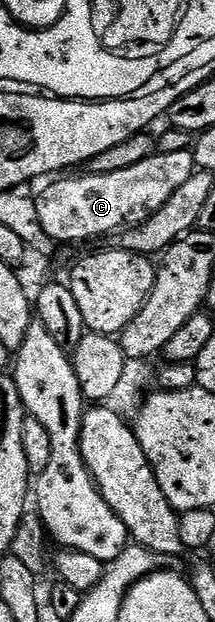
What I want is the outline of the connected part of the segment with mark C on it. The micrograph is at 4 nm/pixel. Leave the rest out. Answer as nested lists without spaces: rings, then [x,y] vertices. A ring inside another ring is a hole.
[[[189,150],[175,151],[169,154],[155,152],[151,157],[142,159],[142,163],[134,163],[134,167],[126,167],[126,171],[110,171],[109,173],[88,173],[84,177],[68,177],[56,179],[53,185],[39,190],[37,201],[38,220],[43,231],[55,241],[92,241],[95,237],[108,237],[130,228],[132,225],[141,225],[150,215],[190,179],[190,175],[197,172],[196,161]]]

